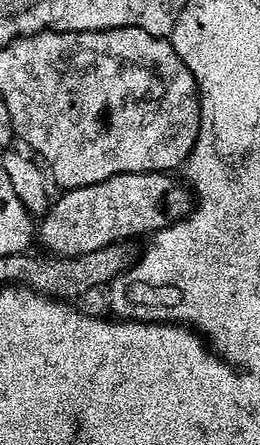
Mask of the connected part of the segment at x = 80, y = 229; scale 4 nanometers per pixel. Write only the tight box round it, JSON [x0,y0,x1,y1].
[38,173,194,258]

